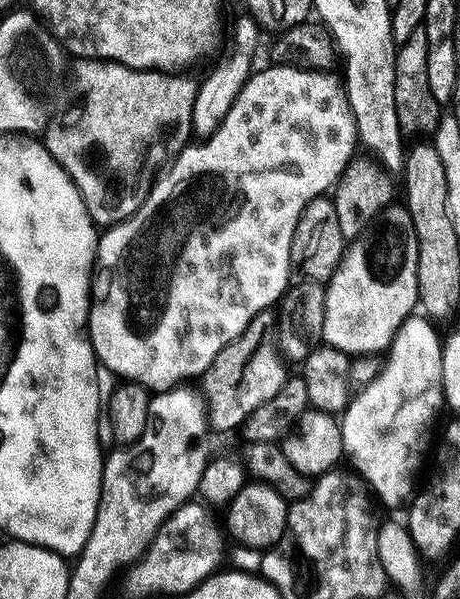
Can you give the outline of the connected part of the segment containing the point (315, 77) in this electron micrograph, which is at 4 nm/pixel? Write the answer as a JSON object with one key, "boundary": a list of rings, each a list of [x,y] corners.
{"boundary":[[[273,63],[270,69],[258,68],[256,72],[250,76],[249,80],[239,91],[239,95],[235,99],[235,103],[231,107],[231,111],[227,111],[227,119],[223,119],[223,123],[215,131],[215,135],[209,137],[204,143],[190,143],[172,158],[171,164],[154,180],[153,188],[149,190],[147,199],[139,207],[139,211],[135,211],[126,221],[119,222],[118,225],[110,225],[97,238],[97,260],[95,262],[95,276],[91,281],[91,297],[89,302],[89,342],[93,344],[93,350],[97,356],[98,362],[104,368],[110,369],[118,378],[124,379],[126,382],[134,385],[142,385],[150,391],[164,391],[167,389],[178,388],[188,377],[193,379],[200,378],[201,374],[207,371],[207,367],[211,367],[211,363],[215,359],[215,355],[219,355],[219,351],[223,351],[223,347],[227,347],[227,343],[235,340],[240,333],[246,329],[251,323],[251,319],[255,315],[272,310],[274,306],[284,297],[286,289],[290,288],[291,280],[289,281],[289,265],[294,264],[295,258],[293,255],[293,239],[297,236],[297,220],[303,215],[303,211],[307,207],[307,203],[311,203],[316,197],[328,194],[330,190],[337,184],[337,180],[341,177],[341,173],[350,161],[353,160],[359,149],[359,138],[357,135],[357,123],[353,118],[353,111],[349,106],[349,97],[345,94],[345,86],[340,76],[336,77],[336,72],[322,71],[319,69],[307,69],[298,67],[288,63]]]}

